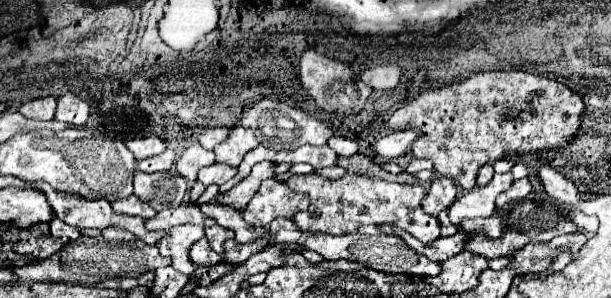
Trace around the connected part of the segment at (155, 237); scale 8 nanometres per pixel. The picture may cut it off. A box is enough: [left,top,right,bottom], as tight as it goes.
[25,181,165,245]

